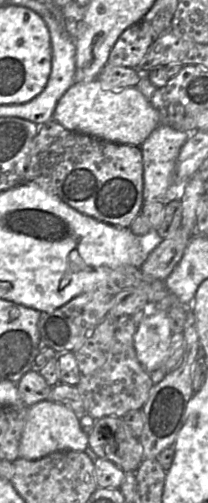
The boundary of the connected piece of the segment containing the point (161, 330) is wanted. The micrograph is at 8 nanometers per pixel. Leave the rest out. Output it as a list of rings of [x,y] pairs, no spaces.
[[[164,311],[144,316],[137,324],[134,347],[139,362],[148,373],[161,367],[170,348],[172,334]]]

